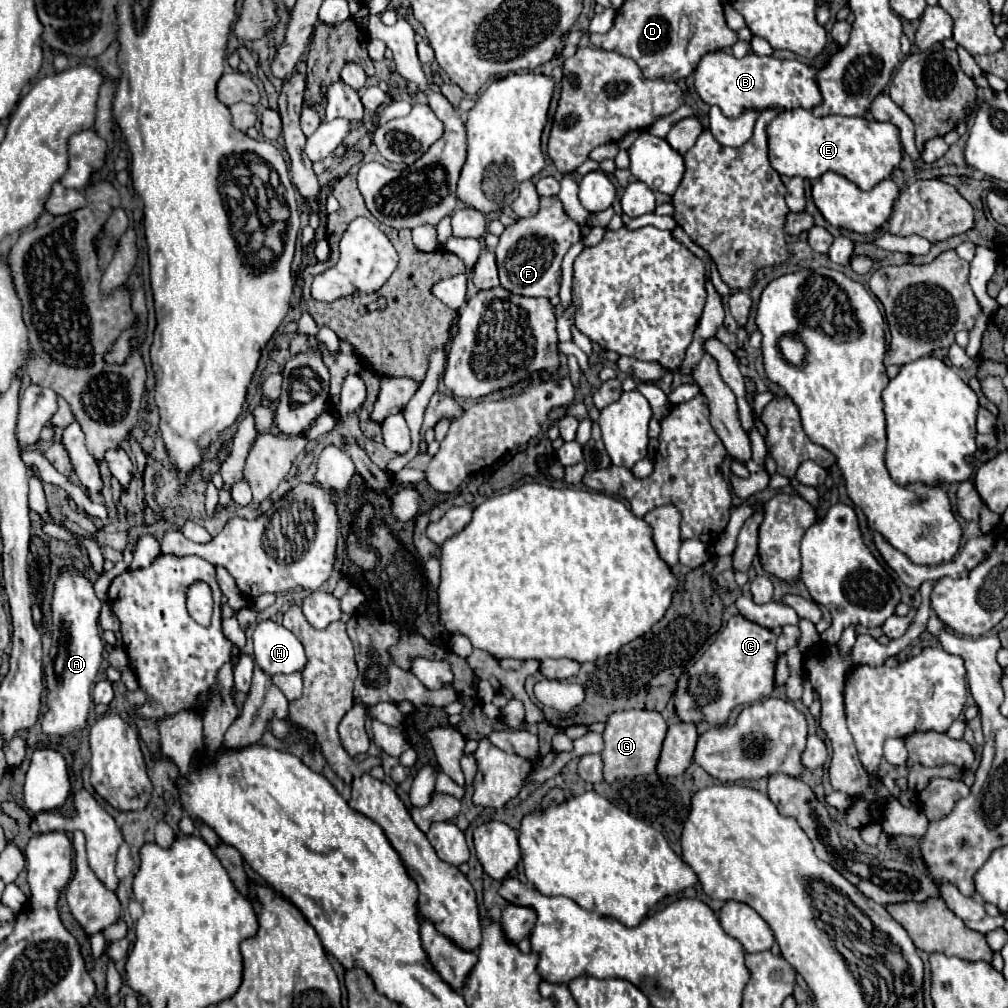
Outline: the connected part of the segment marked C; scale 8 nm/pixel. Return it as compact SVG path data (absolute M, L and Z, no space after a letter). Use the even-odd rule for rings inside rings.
M735 614L707 652L679 676L673 692L677 716L683 722L707 722L713 726L723 726L727 724L733 708L771 696L775 688L773 672L777 662L775 644L777 636L769 628Z

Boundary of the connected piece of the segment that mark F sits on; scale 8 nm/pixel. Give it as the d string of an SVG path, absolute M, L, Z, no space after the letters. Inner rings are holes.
M557 196L541 198L541 208L533 218L521 218L507 226L495 248L497 268L501 286L517 296L531 298L553 298L559 292L561 260L567 250L579 242L579 226L565 214L563 204Z

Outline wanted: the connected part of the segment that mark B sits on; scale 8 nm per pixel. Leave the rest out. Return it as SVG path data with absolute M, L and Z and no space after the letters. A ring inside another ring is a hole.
M709 52L703 54L693 72L693 84L701 100L709 106L719 106L727 118L737 118L743 110L765 110L765 108L783 108L791 110L797 106L813 108L821 104L821 92L815 82L817 70L797 62L781 60L769 56L747 54L745 58L735 58L727 52Z

